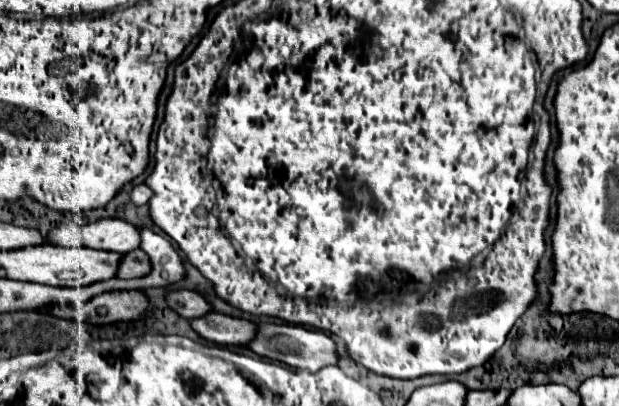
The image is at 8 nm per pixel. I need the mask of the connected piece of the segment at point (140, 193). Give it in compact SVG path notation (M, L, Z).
M140 184L140 186L134 186L132 190L130 190L130 200L134 202L134 204L138 204L138 206L142 206L142 204L146 204L148 200L150 200L150 188L146 188L146 184Z

